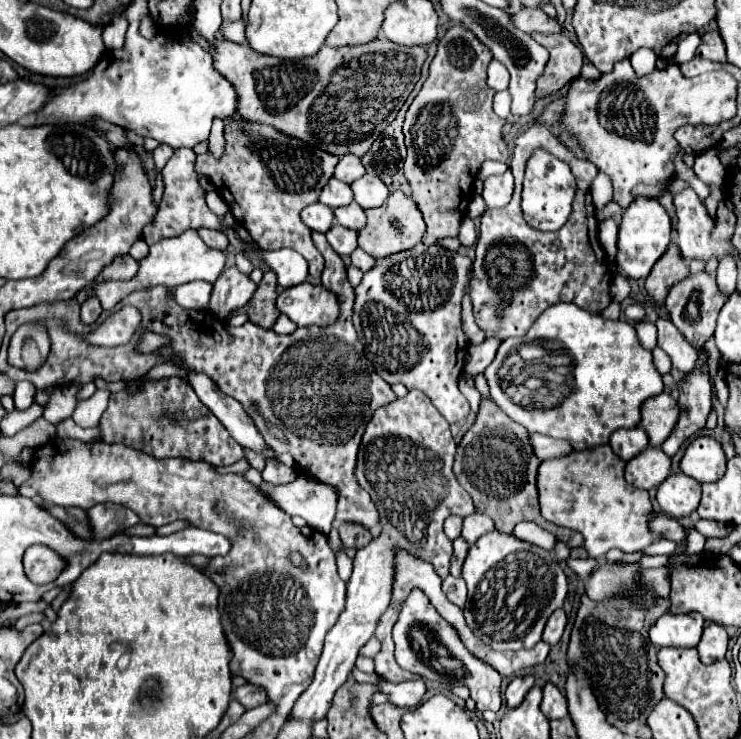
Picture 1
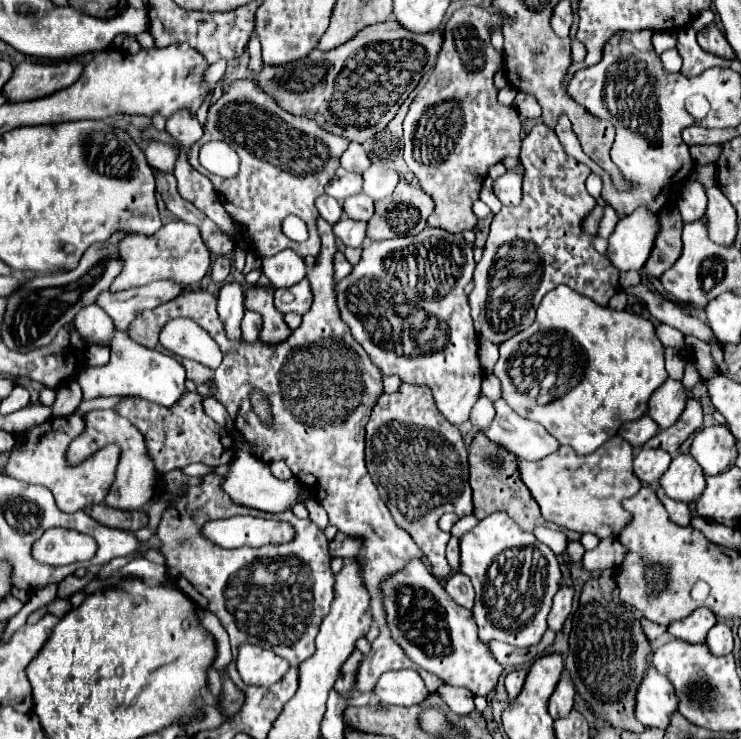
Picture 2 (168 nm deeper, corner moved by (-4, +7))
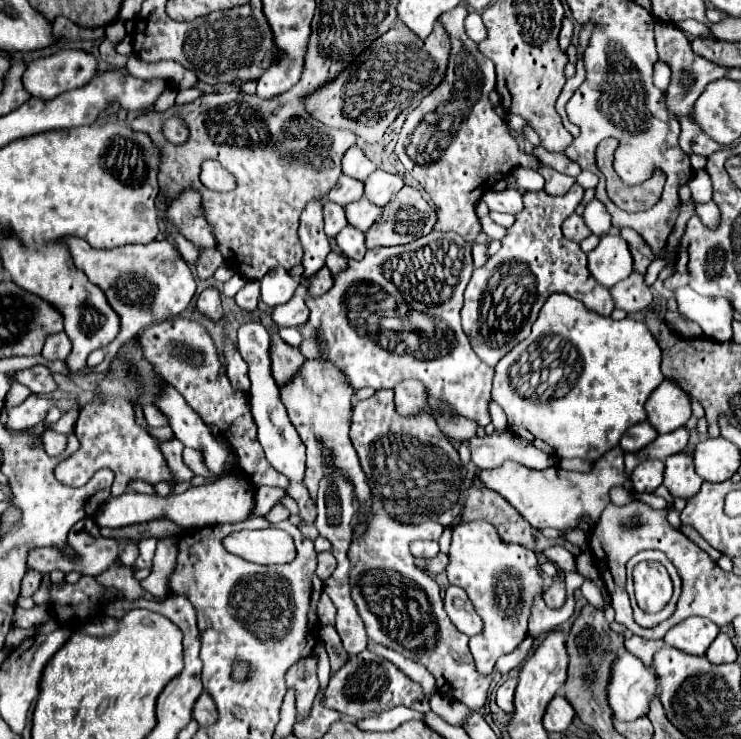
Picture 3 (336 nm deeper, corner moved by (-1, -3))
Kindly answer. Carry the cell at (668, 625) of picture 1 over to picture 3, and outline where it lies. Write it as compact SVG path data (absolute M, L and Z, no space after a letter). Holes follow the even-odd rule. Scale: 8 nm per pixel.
M689 617L677 623L673 629L669 629L663 641L685 653L705 655L705 651L709 649L717 633L719 633L719 627L715 623L709 623L709 619Z

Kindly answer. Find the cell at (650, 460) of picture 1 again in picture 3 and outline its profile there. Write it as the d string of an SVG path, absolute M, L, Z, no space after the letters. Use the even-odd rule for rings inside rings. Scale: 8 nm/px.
M643 461L635 467L631 481L639 493L653 493L663 483L663 461Z

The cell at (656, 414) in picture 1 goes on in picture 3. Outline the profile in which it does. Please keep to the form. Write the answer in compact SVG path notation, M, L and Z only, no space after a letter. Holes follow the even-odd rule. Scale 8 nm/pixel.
M665 379L647 399L645 409L647 421L657 429L657 433L671 433L689 421L691 397L681 391L677 383Z

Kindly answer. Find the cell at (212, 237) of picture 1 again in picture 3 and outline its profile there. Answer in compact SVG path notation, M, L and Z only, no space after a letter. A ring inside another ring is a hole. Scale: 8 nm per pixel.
M217 249L201 251L199 263L197 263L197 277L199 277L201 281L209 279L209 277L215 273L215 269L217 269L219 265L223 265L223 263L225 263L225 261L221 259L221 253L219 253Z

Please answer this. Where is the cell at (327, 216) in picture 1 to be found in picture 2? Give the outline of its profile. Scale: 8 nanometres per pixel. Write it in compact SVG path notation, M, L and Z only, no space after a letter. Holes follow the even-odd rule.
M322 195L316 199L316 209L318 209L320 217L326 219L330 225L334 225L342 217L342 205L328 195Z

